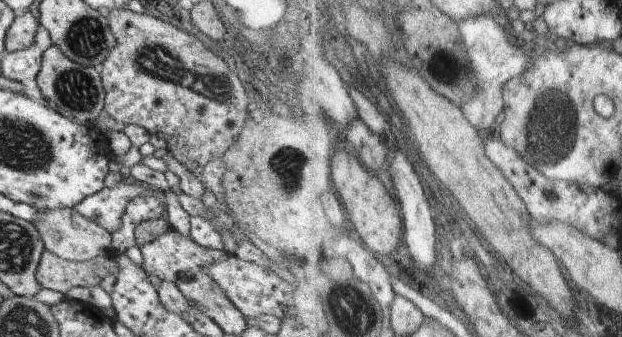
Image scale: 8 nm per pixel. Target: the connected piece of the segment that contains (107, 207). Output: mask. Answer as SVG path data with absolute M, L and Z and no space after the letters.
M120 181L111 188L105 186L101 191L85 198L74 209L112 234L120 228L122 215L133 198L146 195L153 197L156 194L158 193L152 188L142 184L125 184Z

